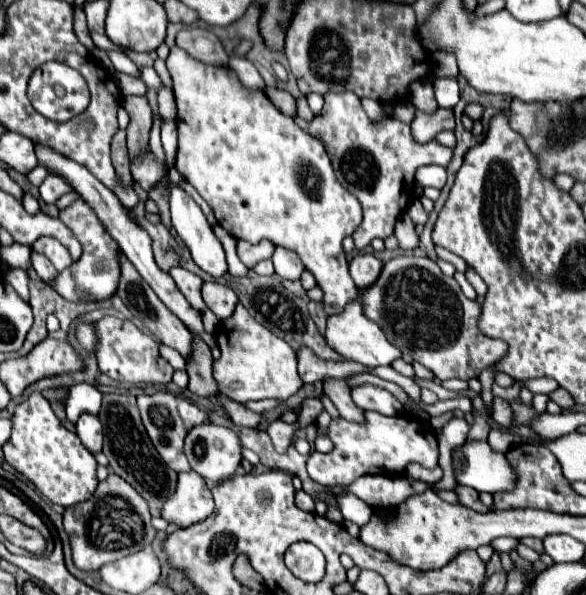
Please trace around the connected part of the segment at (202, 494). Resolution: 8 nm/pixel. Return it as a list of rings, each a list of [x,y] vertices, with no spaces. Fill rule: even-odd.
[[[186,471],[178,475],[176,493],[164,503],[162,517],[184,529],[206,519],[212,511],[214,499],[204,477],[196,475],[196,471]]]

